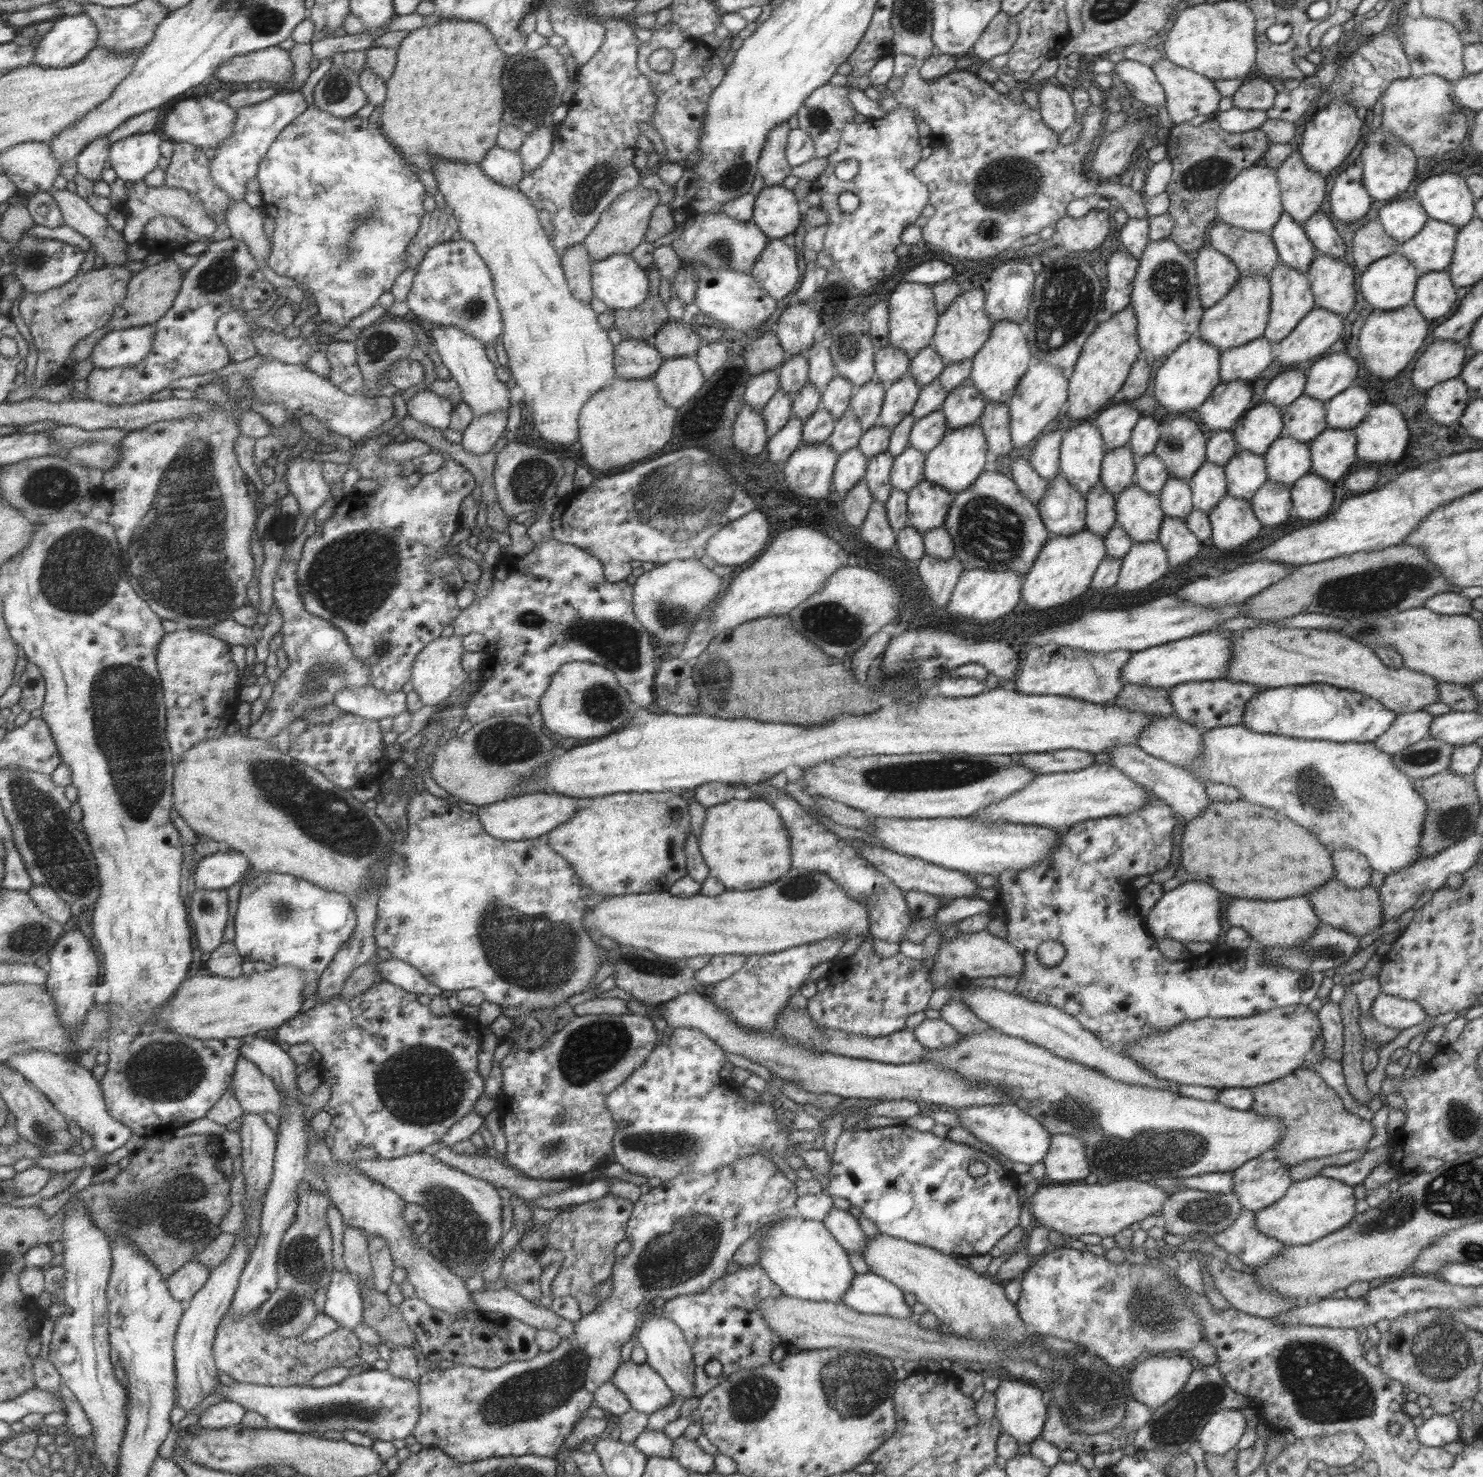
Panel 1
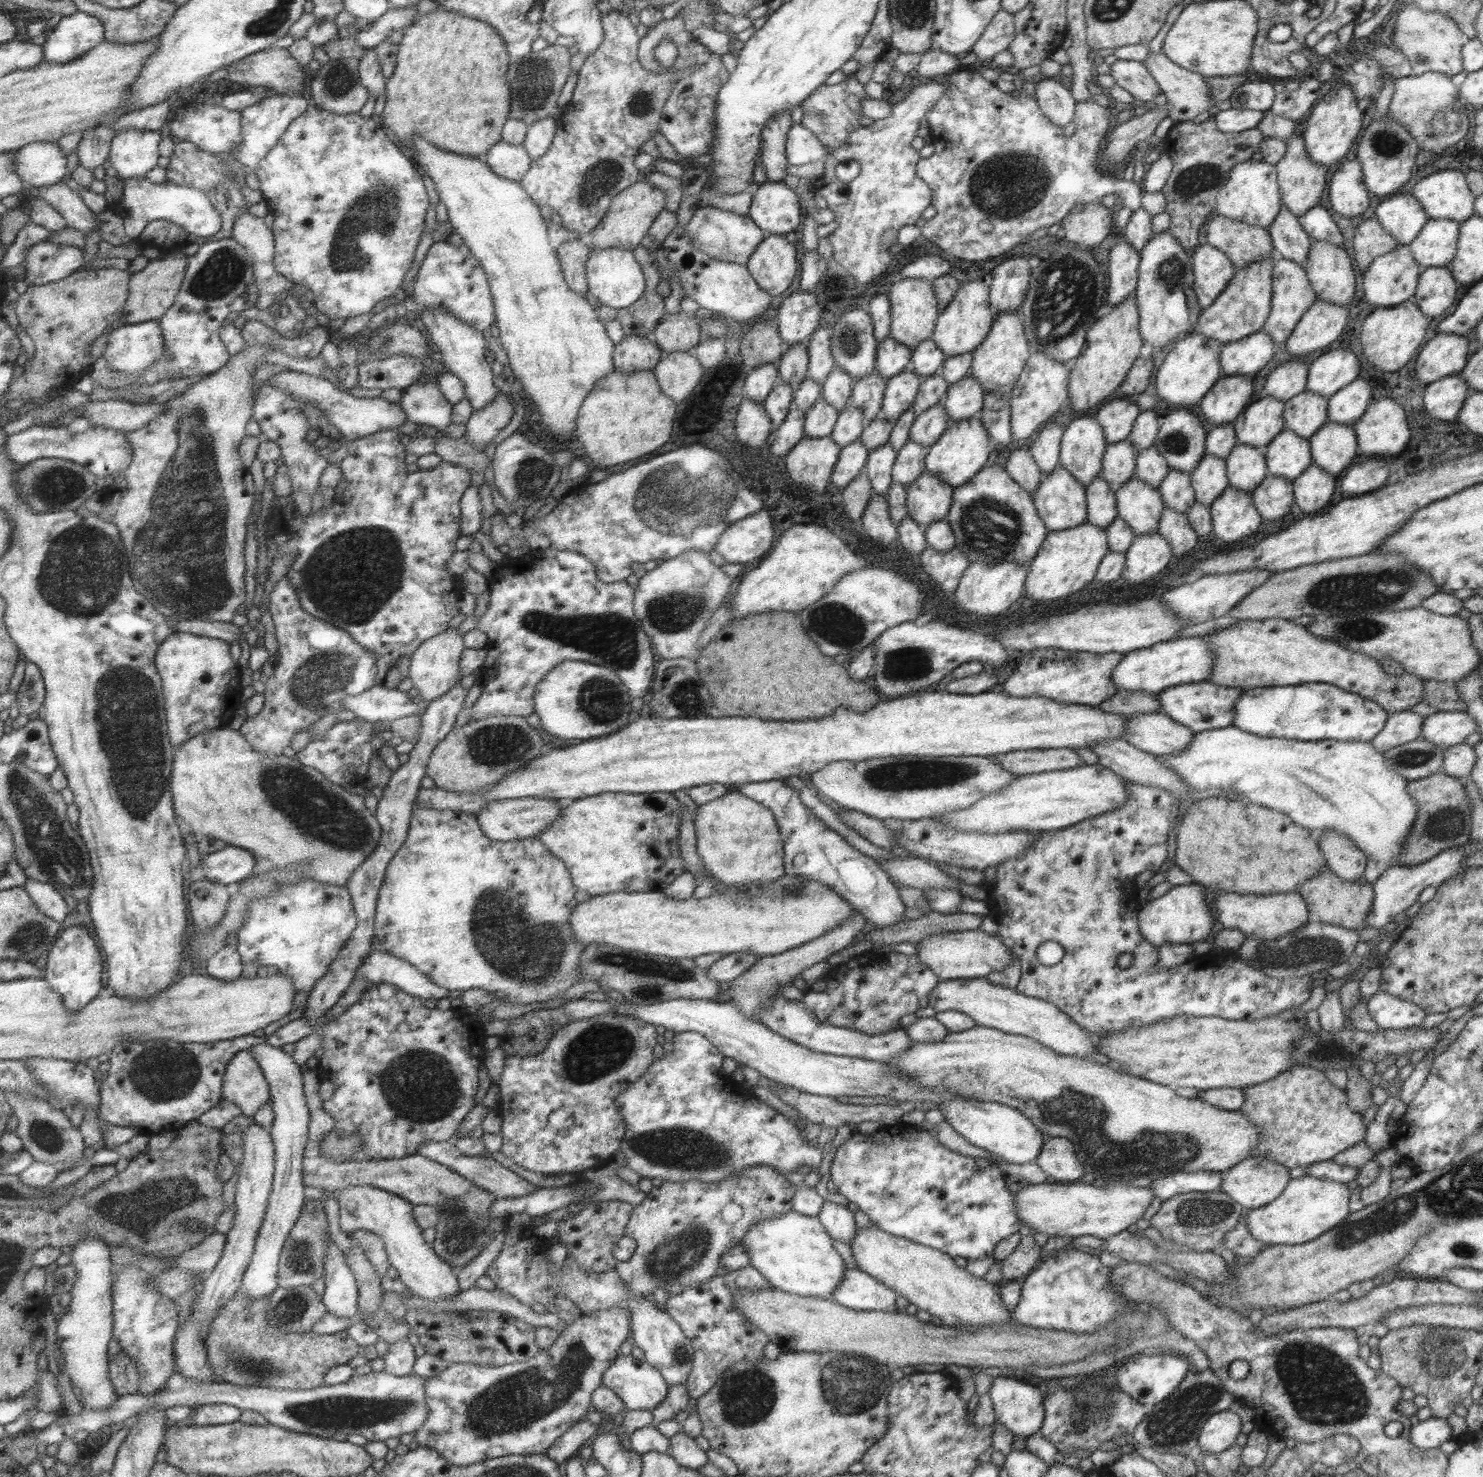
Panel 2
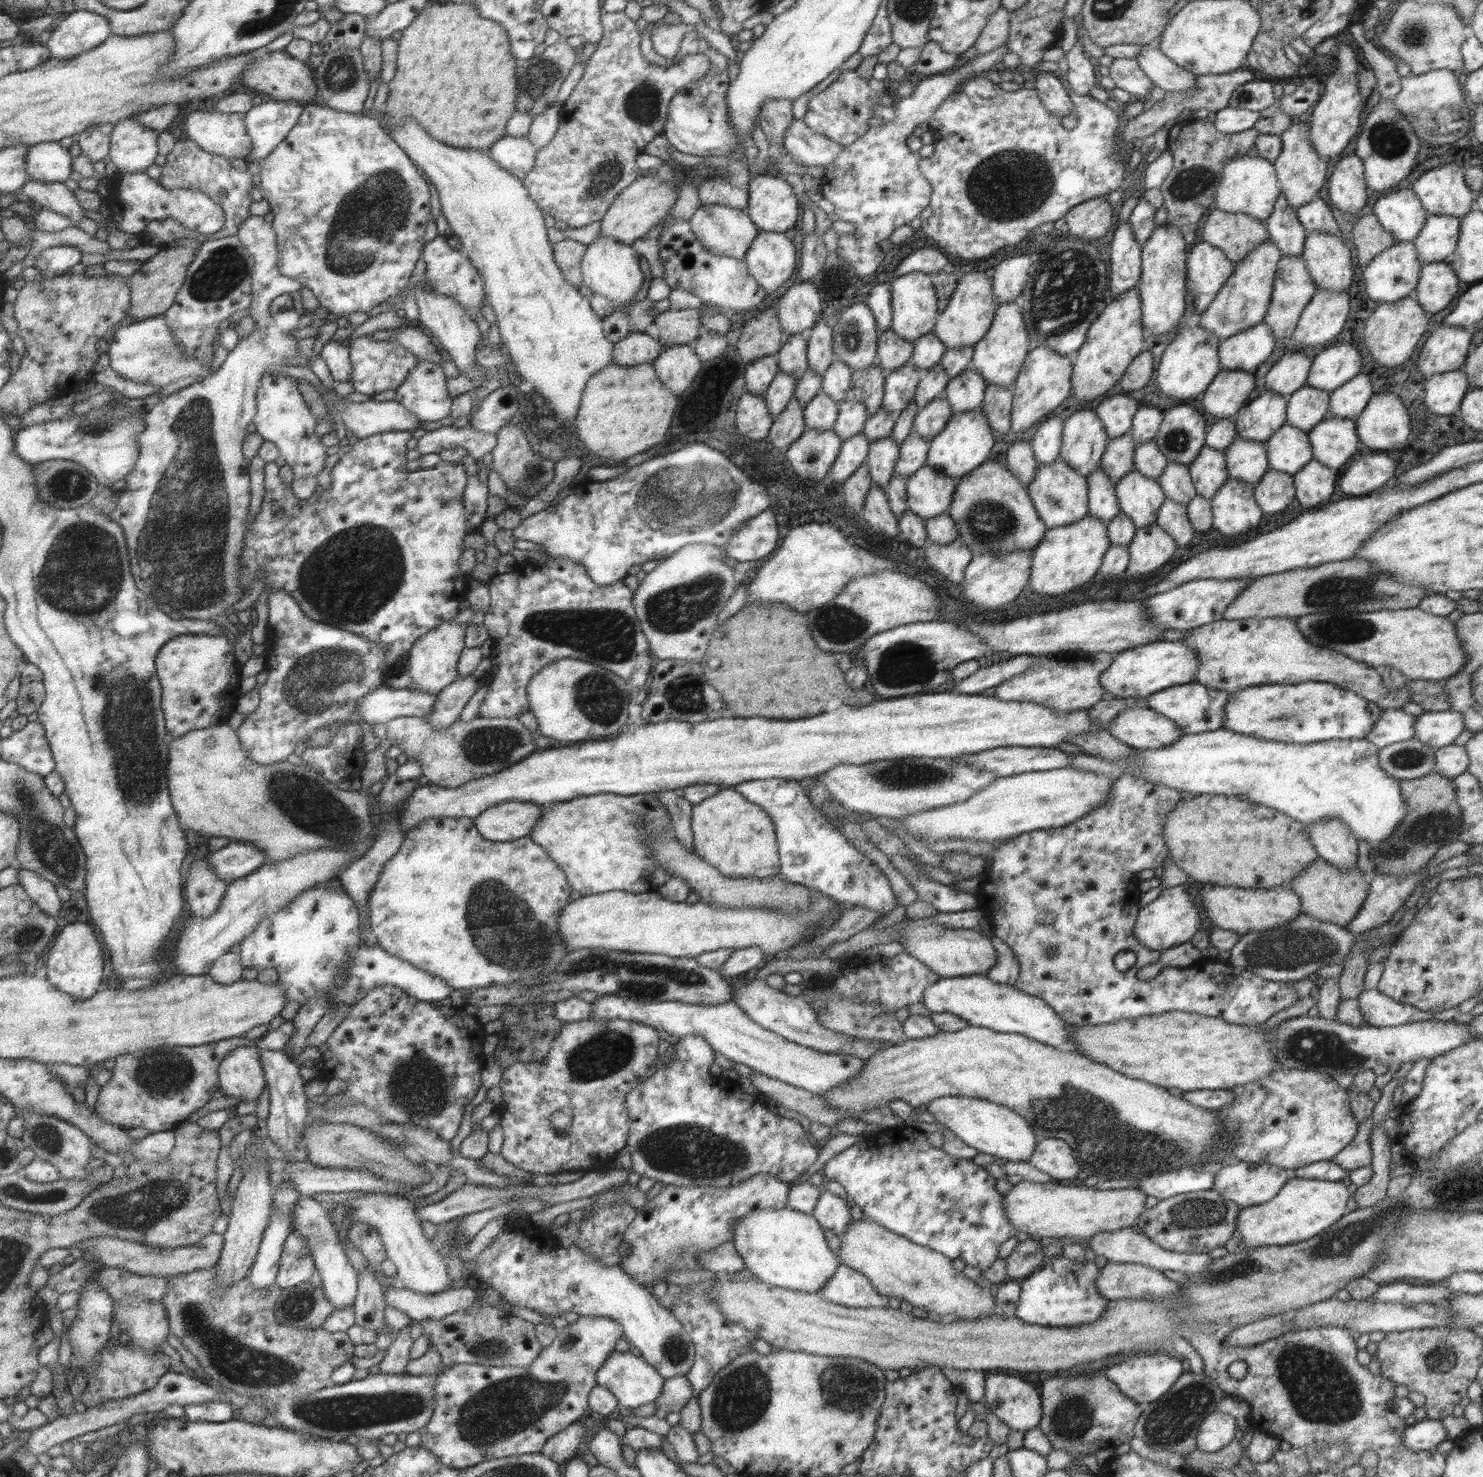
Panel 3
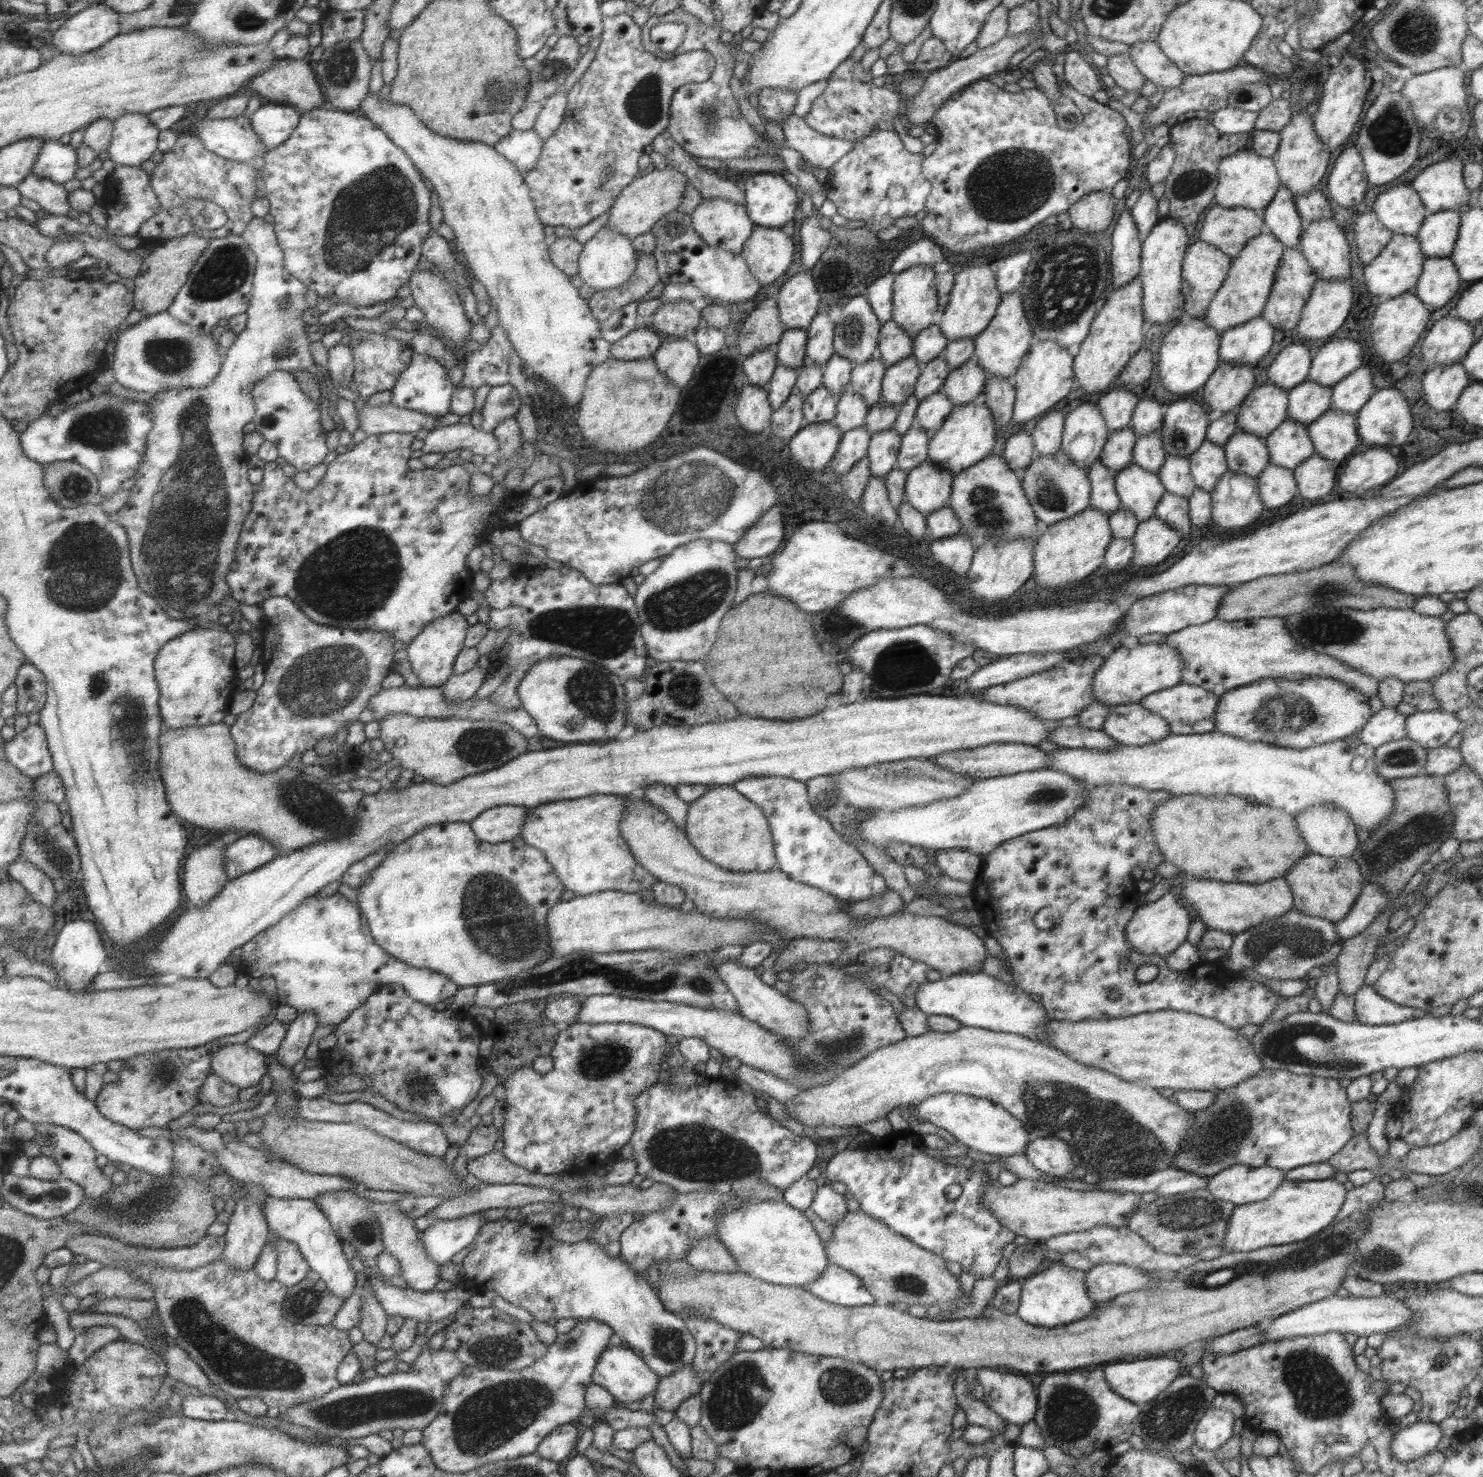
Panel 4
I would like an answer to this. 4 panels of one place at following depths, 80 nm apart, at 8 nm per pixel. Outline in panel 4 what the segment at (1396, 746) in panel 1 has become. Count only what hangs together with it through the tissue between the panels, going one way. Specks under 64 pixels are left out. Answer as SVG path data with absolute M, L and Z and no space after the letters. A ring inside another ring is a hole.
M1376 706L1373 714L1360 728L1358 740L1375 749L1385 742L1405 738L1405 717L1405 714L1401 714L1394 707Z

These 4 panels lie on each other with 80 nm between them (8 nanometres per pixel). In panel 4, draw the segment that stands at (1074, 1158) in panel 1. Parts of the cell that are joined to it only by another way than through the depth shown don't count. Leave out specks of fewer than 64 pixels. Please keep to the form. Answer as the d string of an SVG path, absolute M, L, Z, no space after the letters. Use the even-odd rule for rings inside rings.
M1053 1137L1030 1140L1024 1148L1024 1155L1038 1171L1053 1177L1070 1176L1069 1172L1077 1164L1069 1145Z

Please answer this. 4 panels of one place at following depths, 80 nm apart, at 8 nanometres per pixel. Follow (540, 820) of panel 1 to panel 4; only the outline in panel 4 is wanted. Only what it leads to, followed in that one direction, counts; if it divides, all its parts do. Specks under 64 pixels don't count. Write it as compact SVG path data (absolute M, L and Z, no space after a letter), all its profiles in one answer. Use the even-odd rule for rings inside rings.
M497 806L481 812L468 823L477 840L497 844L515 839L527 814L529 809L519 806Z

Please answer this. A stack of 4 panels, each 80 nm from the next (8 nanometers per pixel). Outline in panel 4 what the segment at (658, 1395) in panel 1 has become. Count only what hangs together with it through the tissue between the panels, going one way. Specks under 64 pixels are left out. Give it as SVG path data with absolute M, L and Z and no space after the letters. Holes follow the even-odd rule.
M607 1345L603 1350L603 1354L599 1356L593 1373L591 1376L592 1382L605 1388L614 1398L618 1405L628 1404L641 1400L649 1393L653 1393L659 1376L653 1373L643 1360L626 1346L611 1346Z

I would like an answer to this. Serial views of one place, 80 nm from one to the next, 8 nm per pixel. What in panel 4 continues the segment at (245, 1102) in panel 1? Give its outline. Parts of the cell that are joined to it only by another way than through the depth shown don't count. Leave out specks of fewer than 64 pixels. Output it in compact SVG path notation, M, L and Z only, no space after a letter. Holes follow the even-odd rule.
M246 1042L230 1044L212 1054L212 1067L223 1080L241 1089L249 1088L265 1076L265 1058L264 1052L251 1048Z

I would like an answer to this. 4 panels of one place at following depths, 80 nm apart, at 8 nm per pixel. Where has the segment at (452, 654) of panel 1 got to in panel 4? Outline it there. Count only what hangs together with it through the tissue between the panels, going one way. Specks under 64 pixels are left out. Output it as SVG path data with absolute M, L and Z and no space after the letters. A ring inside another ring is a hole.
M455 610L433 619L410 640L406 646L405 668L416 685L440 687L452 675L452 662L464 647L467 627L465 617Z

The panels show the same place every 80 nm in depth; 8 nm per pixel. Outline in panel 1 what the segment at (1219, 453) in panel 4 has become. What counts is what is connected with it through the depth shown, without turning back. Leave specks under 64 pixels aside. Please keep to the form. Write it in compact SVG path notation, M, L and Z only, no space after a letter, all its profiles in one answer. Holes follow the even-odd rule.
M1205 461L1188 478L1192 492L1192 506L1208 513L1226 495L1224 466Z

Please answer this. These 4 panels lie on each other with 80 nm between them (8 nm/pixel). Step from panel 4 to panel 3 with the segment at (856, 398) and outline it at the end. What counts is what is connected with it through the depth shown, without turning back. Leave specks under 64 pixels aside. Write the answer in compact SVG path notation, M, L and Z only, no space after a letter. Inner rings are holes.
M849 396L838 404L837 409L837 419L835 419L832 428L835 435L841 440L845 440L849 436L862 432L867 412L865 412L865 406L861 402L857 402Z

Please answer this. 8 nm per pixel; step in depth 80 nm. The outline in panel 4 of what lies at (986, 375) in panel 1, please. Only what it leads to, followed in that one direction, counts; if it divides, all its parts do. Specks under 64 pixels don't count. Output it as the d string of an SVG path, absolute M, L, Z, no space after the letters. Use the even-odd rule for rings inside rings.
M1017 294L1001 295L999 305L995 309L995 316L987 324L987 328L974 338L973 358L988 375L1006 379L1020 365L1023 355L1029 350L1033 340L1031 326L1027 322L1023 304L1017 298Z

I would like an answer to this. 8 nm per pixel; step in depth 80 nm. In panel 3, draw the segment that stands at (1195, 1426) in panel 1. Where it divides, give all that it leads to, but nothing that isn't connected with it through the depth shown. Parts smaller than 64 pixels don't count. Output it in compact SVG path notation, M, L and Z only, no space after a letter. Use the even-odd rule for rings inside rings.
M1181 1373L1170 1386L1170 1390L1160 1398L1153 1402L1138 1404L1141 1412L1135 1420L1134 1436L1155 1450L1163 1449L1185 1456L1197 1449L1195 1439L1201 1421L1206 1414L1217 1410L1215 1405L1225 1395L1216 1383L1203 1373Z

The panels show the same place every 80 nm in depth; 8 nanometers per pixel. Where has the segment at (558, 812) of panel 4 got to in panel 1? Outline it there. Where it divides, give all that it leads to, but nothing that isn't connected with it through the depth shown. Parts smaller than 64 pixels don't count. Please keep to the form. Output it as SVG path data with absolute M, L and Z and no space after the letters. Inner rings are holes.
M675 791L663 792L641 792L641 793L617 793L605 796L592 797L587 800L583 806L577 808L577 812L555 828L552 828L545 834L546 841L555 854L564 858L570 864L571 869L575 872L580 885L589 888L593 895L624 895L631 893L648 893L648 892L665 892L675 880L680 880L683 876L687 876L687 866L684 853L684 839L691 831L689 827L688 805L685 799L681 798Z

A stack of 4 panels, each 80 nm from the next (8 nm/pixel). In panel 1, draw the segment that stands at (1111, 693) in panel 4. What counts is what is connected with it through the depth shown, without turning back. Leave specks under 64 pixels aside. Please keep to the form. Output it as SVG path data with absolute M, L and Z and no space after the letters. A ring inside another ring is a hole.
M1228 630L1205 631L1132 652L1119 670L1120 679L1125 685L1136 684L1151 688L1170 688L1187 682L1219 679L1226 671L1230 659L1230 634Z

